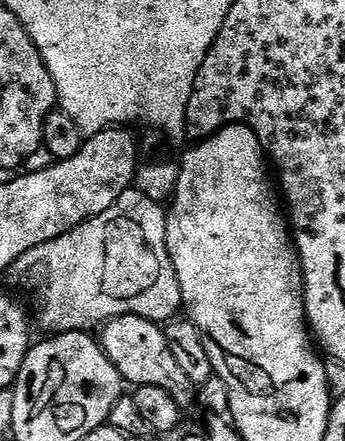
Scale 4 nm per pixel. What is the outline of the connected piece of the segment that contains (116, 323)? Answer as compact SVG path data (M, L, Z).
M114 317L113 320L104 322L100 330L99 340L101 348L104 349L107 359L115 363L122 382L130 386L146 385L147 387L163 387L179 403L182 411L189 411L189 408L199 401L198 390L183 375L179 363L171 356L171 347L167 347L165 330L156 321L148 321L142 317Z

